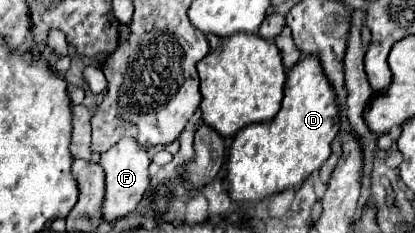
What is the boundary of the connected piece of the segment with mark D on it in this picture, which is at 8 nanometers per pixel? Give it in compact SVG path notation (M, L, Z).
M304 55L288 71L284 101L278 115L268 123L246 125L234 135L228 157L228 187L236 201L262 199L302 183L330 157L330 143L340 129L336 91L322 71L318 55Z

